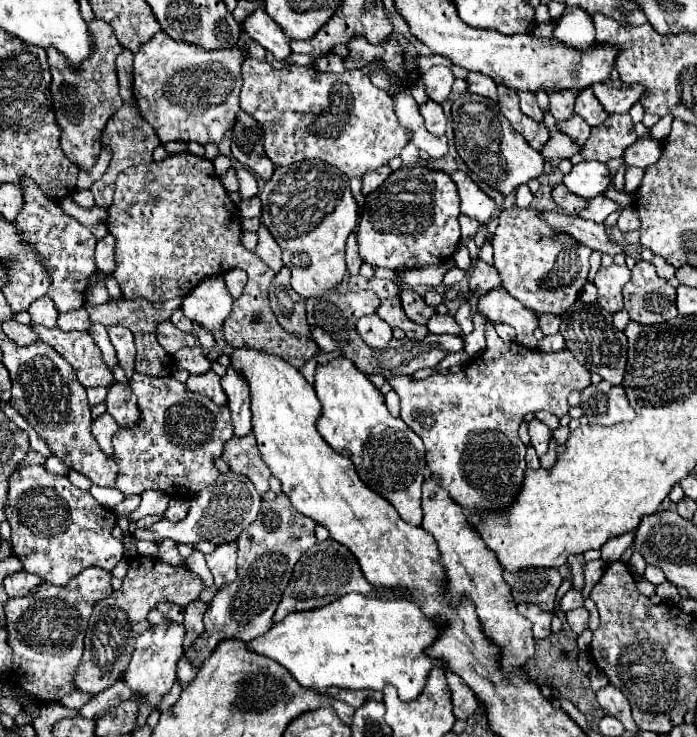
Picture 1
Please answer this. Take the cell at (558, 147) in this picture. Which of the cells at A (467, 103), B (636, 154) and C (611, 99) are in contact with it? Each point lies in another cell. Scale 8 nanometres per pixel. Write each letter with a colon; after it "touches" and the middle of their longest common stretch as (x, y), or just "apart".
A: touches (542, 157)
B: apart
C: apart

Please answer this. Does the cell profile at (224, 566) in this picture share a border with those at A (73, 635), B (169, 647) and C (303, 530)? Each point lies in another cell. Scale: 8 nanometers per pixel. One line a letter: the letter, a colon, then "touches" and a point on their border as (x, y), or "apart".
A: apart
B: apart
C: touches (235, 567)

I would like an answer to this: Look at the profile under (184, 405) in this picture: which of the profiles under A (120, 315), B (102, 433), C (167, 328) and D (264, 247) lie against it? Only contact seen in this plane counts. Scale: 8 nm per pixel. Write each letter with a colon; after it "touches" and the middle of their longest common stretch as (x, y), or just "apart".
A: touches (150, 375)
B: touches (111, 443)
C: apart
D: apart

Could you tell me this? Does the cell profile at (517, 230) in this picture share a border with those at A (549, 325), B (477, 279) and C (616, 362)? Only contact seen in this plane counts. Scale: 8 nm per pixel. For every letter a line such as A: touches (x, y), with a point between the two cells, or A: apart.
A: touches (549, 313)
B: touches (499, 275)
C: touches (569, 308)

